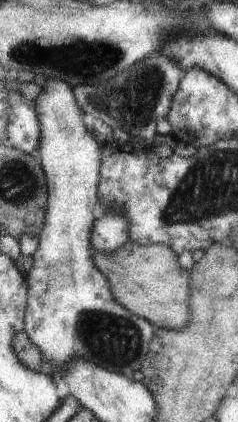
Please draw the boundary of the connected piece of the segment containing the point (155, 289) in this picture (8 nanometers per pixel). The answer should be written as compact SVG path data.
M128 241L112 253L93 250L92 261L108 279L112 296L120 306L132 314L146 319L157 329L180 331L190 319L190 270L179 263L179 256L168 245L139 245Z

